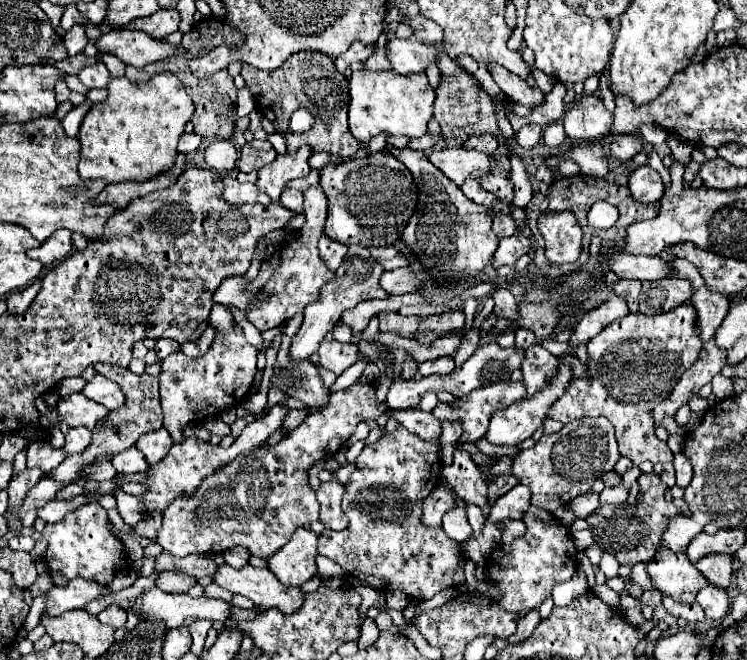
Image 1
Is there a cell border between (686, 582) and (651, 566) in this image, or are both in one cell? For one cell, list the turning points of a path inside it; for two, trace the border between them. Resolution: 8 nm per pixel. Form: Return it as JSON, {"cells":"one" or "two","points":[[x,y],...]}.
{"cells":"one","points":[[668,582]]}

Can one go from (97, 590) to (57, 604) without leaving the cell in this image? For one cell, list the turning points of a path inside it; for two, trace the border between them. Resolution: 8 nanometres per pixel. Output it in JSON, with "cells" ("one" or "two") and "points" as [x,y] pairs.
{"cells":"one","points":[[77,593]]}

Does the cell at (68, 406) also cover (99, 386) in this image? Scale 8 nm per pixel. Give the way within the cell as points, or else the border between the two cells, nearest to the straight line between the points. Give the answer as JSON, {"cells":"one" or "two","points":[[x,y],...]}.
{"cells":"two","points":[[82,392],[86,397],[101,403],[111,412]]}

